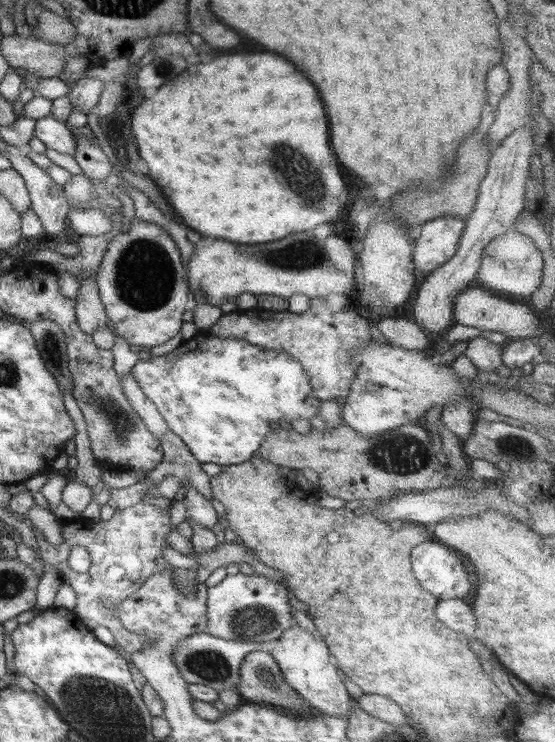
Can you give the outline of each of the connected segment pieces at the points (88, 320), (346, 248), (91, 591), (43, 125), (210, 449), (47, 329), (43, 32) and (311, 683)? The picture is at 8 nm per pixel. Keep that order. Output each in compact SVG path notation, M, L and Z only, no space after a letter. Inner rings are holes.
M76 276L81 284L81 291L75 301L75 313L78 326L86 333L92 335L95 328L107 324L104 305L97 291L97 282L92 276Z
M300 232L258 246L214 240L210 246L196 246L187 262L189 290L193 292L190 302L195 305L204 299L220 307L226 298L248 294L274 294L282 298L306 294L310 299L343 294L353 299L358 283L357 265L357 254L351 242L336 234L318 240L316 236Z
M142 500L125 510L116 508L110 520L97 522L80 517L77 520L60 521L64 542L52 545L38 528L35 537L40 549L41 558L48 566L54 567L63 582L70 584L77 594L77 603L73 611L75 615L92 631L97 632L98 626L103 626L104 618L112 620L114 604L132 596L142 583L162 571L173 574L177 589L187 597L195 595L197 589L196 573L193 569L172 567L164 560L162 550L170 547L166 534L172 529L170 512L158 509L156 505ZM75 546L83 546L91 556L91 567L88 572L80 574L68 564L69 552Z
M53 115L36 119L33 136L38 137L46 147L71 156L78 145L72 131L68 129L68 125L54 119Z
M198 332L198 334L189 342L184 343L162 356L151 356L140 359L131 370L132 376L136 383L140 383L140 389L146 398L152 401L160 412L160 415L164 417L164 420L169 426L169 430L176 434L184 443L189 451L201 462L214 462L220 466L239 465L247 460L250 460L254 455L258 454L258 449L264 439L270 434L272 426L278 426L280 422L285 420L292 423L293 420L298 418L306 418L310 420L312 417L318 415L318 409L320 409L321 401L318 398L314 398L312 388L310 388L310 382L308 382L308 375L304 372L304 367L294 358L290 353L277 351L274 349L265 349L256 345L251 345L242 339L237 338L220 338L214 336L212 333Z
M36 320L29 326L44 364L56 379L60 391L72 391L74 382L68 369L67 344L64 333L55 320Z
M44 9L36 13L38 24L32 26L32 37L54 44L68 44L76 38L76 27L54 12Z
M299 624L283 630L282 636L274 642L270 655L278 663L284 680L293 688L312 708L318 712L333 717L346 717L348 719L350 697L344 687L345 677L335 664L335 658L330 655L328 645L317 632L312 634Z

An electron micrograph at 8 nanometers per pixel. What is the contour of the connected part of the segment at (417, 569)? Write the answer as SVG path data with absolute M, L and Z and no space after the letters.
M435 539L412 549L411 569L418 582L439 600L464 598L474 588L458 554Z

